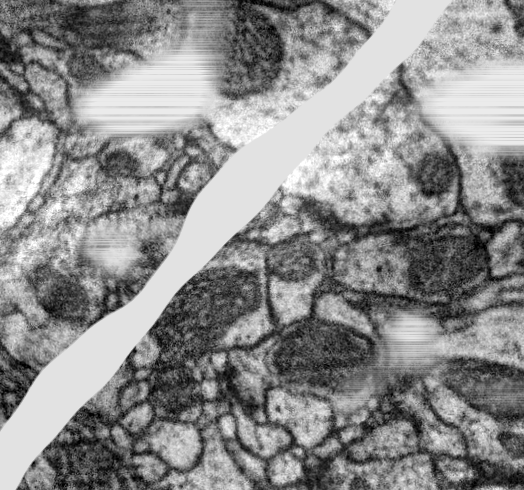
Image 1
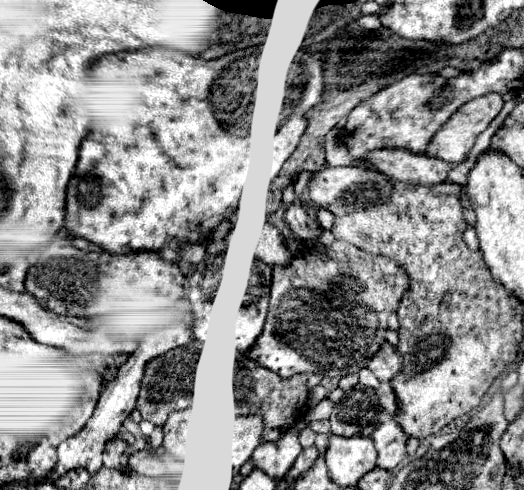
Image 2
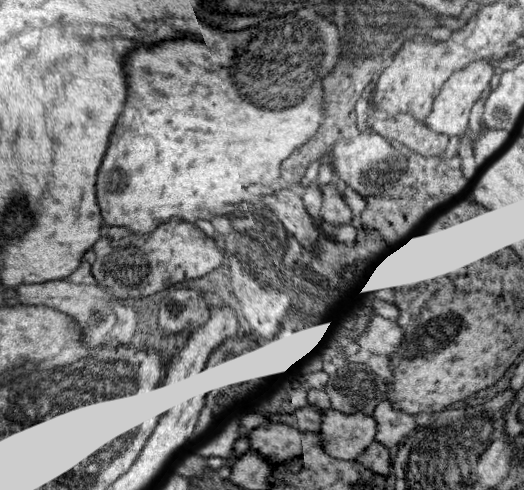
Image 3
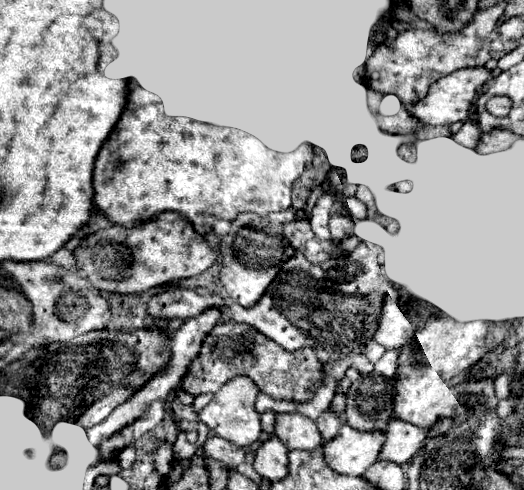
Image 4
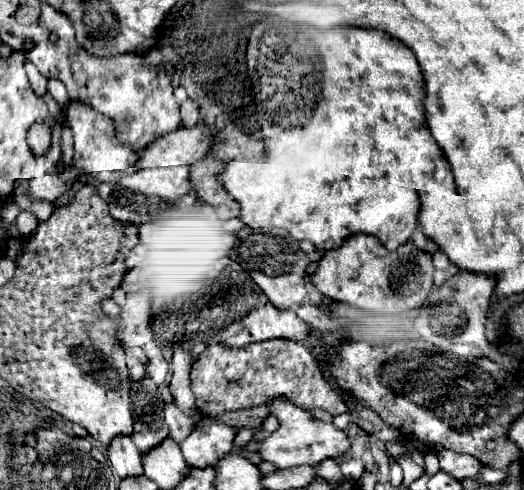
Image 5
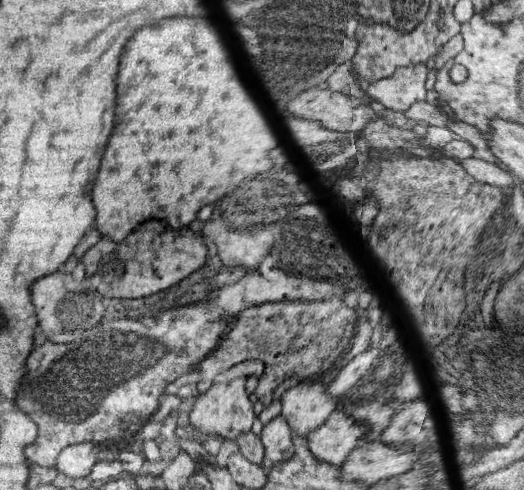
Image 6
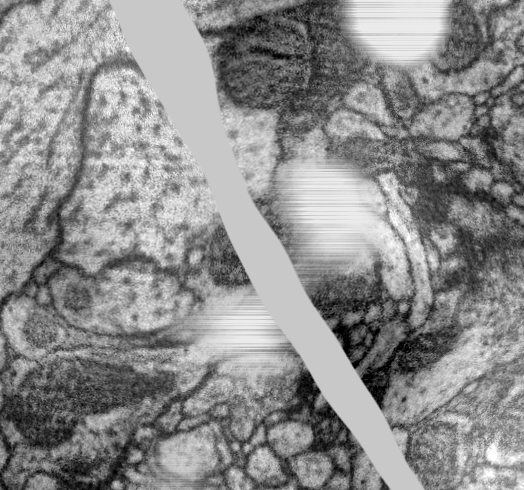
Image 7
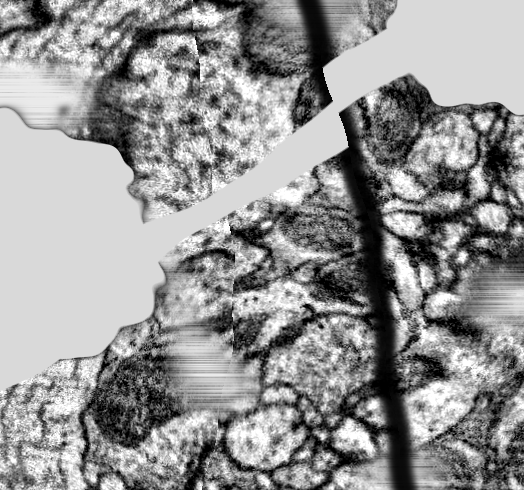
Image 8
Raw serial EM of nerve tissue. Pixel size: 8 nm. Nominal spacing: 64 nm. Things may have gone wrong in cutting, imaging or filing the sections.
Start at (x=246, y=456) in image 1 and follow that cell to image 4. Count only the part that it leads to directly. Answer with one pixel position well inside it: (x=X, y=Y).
(x=329, y=424)

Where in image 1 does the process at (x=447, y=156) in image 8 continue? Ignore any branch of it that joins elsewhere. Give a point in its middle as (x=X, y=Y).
(x=47, y=85)

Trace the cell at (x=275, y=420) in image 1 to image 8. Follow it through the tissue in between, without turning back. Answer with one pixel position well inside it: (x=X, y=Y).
(x=267, y=439)

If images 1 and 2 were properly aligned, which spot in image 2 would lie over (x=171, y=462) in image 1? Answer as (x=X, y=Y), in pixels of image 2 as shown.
(x=362, y=473)

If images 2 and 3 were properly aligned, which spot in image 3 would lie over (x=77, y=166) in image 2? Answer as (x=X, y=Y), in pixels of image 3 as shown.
(x=103, y=158)

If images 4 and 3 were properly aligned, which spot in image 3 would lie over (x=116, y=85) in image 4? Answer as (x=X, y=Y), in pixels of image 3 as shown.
(x=104, y=95)

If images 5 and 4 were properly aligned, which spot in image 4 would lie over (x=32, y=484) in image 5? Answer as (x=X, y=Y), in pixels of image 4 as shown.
(x=489, y=448)

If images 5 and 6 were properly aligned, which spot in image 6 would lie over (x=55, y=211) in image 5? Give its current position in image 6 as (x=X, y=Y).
(x=410, y=127)

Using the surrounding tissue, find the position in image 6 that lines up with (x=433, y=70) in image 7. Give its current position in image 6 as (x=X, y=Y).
(x=385, y=43)

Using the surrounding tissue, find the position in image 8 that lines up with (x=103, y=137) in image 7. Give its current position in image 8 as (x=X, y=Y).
(x=159, y=119)

